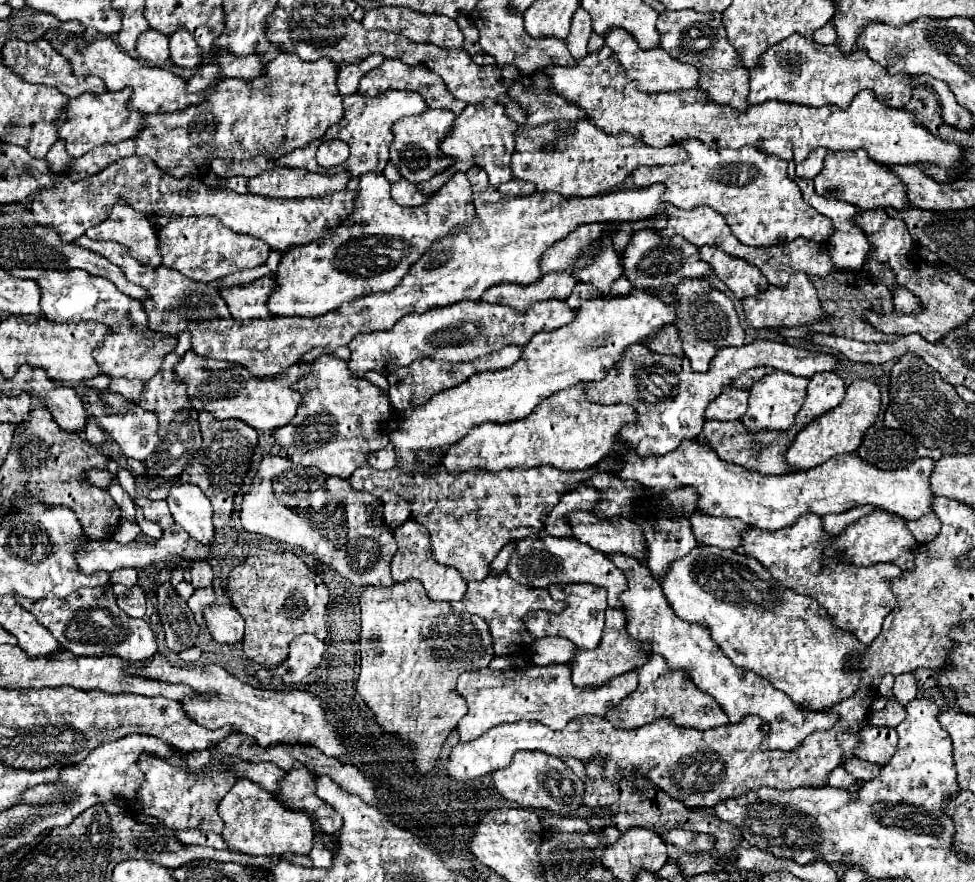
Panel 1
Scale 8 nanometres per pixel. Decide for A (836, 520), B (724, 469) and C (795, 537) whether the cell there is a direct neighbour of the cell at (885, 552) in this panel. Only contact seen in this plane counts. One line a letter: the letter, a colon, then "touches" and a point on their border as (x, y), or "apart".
A: touches (855, 521)
B: touches (891, 512)
C: touches (858, 564)

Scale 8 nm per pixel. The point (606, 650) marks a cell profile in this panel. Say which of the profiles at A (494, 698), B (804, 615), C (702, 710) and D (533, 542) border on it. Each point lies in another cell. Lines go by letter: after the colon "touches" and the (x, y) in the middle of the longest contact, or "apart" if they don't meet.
A: touches (571, 680)
B: apart
C: touches (645, 663)
D: touches (613, 607)

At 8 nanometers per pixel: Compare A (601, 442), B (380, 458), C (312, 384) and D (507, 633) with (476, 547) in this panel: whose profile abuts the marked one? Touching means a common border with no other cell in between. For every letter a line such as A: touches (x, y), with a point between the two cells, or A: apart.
A: touches (529, 468)
B: touches (378, 468)
C: touches (355, 469)
D: touches (479, 580)

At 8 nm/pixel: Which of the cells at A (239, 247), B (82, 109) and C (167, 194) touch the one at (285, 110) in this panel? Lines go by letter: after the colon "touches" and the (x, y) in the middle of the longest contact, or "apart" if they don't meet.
A: apart
B: touches (142, 127)
C: touches (167, 172)

